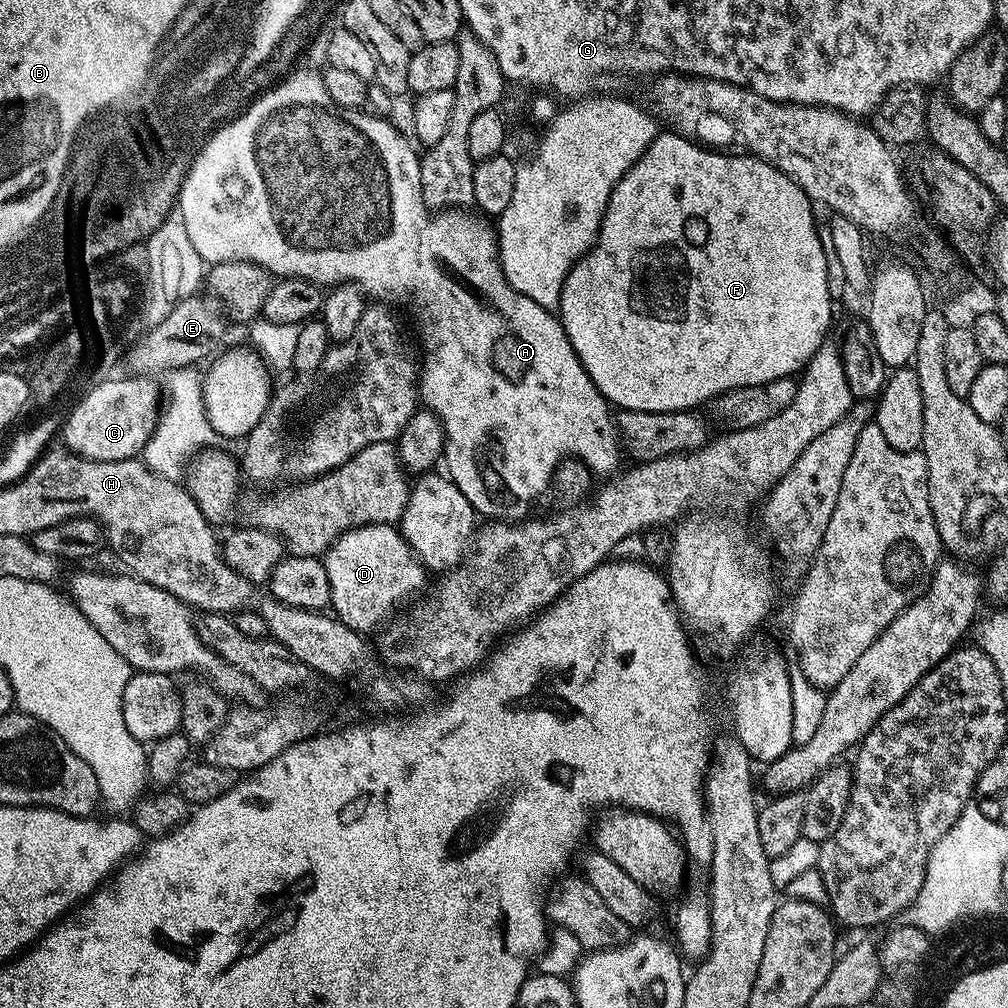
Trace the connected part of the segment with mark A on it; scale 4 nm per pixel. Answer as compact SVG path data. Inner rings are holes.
M293 71L267 92L261 92L242 115L217 127L196 155L192 169L184 175L178 197L178 218L186 226L186 234L190 234L190 242L194 242L194 250L198 250L205 265L249 260L276 278L297 276L321 286L357 284L373 301L387 302L392 306L401 304L408 311L409 318L416 323L416 332L420 335L422 359L419 361L419 399L427 411L434 413L444 423L443 467L448 467L447 475L458 486L458 490L466 494L470 506L481 517L488 516L484 518L492 522L516 522L527 517L529 512L524 504L538 499L547 490L548 483L553 483L557 466L569 458L582 461L588 471L597 477L615 473L622 453L617 417L608 399L601 394L598 386L594 386L590 374L586 374L574 346L570 346L570 338L560 324L559 315L538 306L538 302L530 302L526 294L518 294L518 290L506 282L498 259L498 236L493 225L491 228L488 225L491 223L483 215L472 210L440 210L430 214L422 198L420 156L412 149L413 141L408 141L390 121L371 116L368 110L337 110L326 90L323 75L319 71L300 71ZM512 496L520 504L512 504Z

